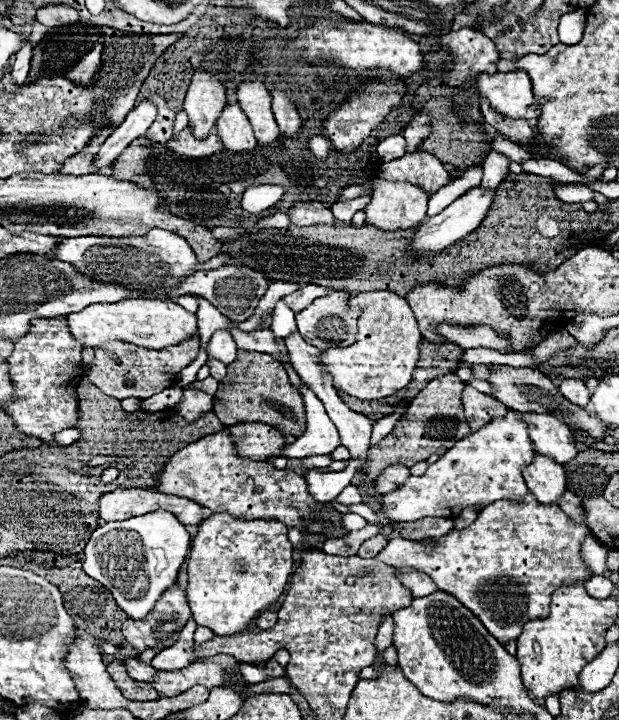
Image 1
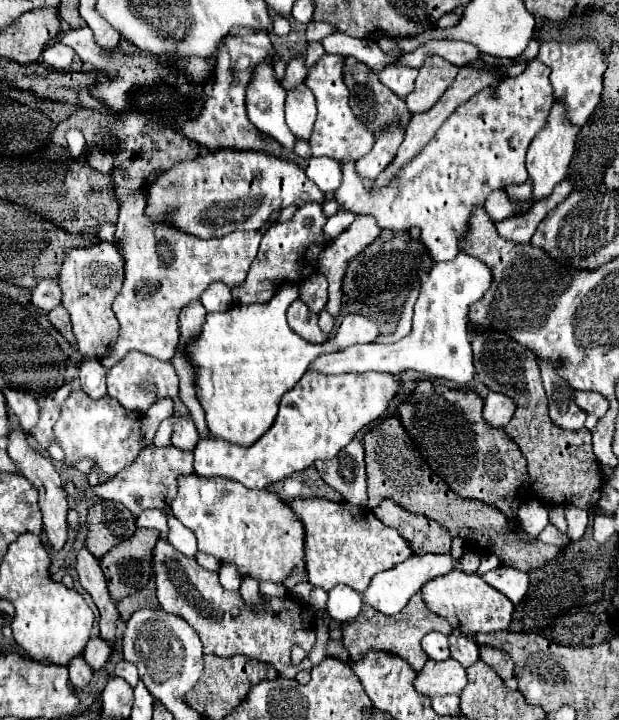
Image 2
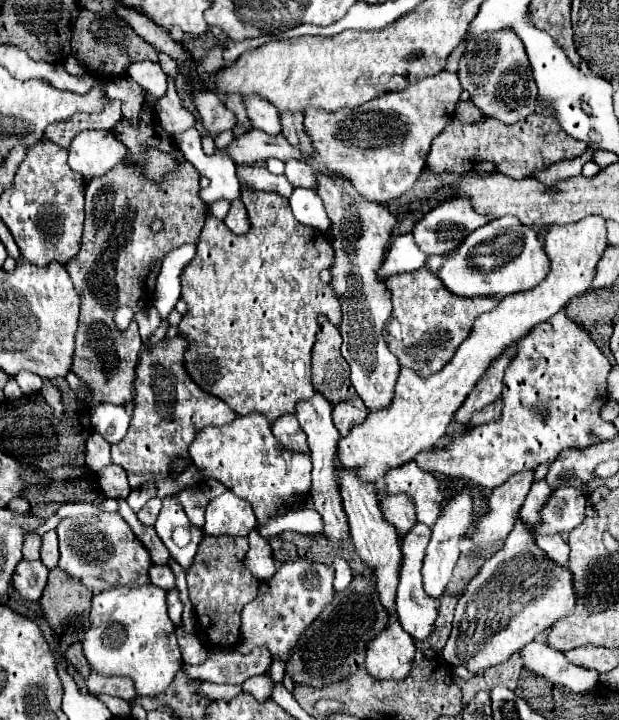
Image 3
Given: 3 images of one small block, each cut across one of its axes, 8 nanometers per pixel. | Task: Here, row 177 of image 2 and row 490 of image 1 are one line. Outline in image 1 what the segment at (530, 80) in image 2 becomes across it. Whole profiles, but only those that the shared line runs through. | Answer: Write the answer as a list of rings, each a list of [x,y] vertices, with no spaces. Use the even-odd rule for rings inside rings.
[[[508,410],[506,416],[494,418],[478,432],[456,442],[426,470],[424,476],[410,476],[398,490],[384,494],[380,514],[394,522],[416,522],[426,516],[456,518],[464,508],[486,508],[504,498],[522,502],[528,494],[522,470],[532,464],[532,460],[534,446],[528,424],[518,412]],[[354,484],[346,486],[346,488],[336,496],[336,502],[338,502],[338,504],[344,504],[344,506],[358,504],[358,502],[360,502],[360,488],[354,486]]]

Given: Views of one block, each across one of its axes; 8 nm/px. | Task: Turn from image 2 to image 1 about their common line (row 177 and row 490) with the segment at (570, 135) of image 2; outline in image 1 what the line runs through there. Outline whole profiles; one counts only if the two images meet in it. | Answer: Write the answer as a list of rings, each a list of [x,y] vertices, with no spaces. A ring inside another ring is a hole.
[[[536,454],[532,466],[524,470],[524,480],[528,490],[536,496],[536,500],[548,506],[556,504],[566,492],[564,468],[552,462],[552,458],[544,458],[540,454]]]

